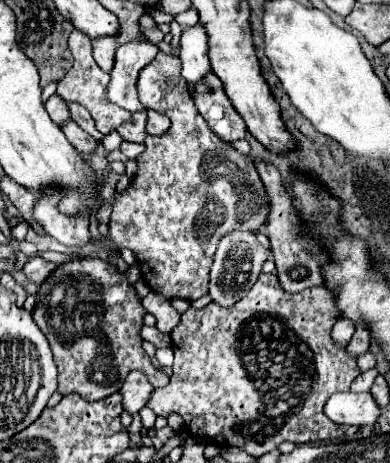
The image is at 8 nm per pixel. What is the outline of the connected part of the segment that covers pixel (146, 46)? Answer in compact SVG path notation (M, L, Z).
M144 34L140 40L122 44L116 50L116 62L106 86L108 100L130 112L138 112L140 108L144 108L136 94L136 76L140 68L144 68L144 64L154 60L156 54L158 46L152 44Z

